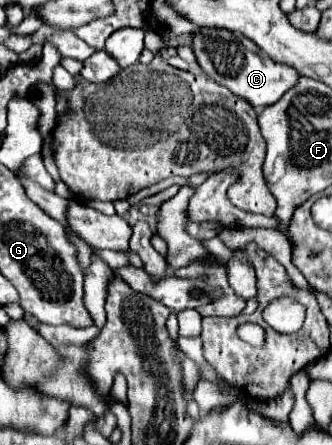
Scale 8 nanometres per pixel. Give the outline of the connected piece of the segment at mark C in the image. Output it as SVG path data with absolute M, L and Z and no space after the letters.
M225 28L197 30L193 34L191 48L197 58L197 64L211 80L229 88L233 94L245 98L255 108L265 108L269 104L275 104L299 80L299 74L293 68L285 64L277 64L269 56L257 56L249 52L241 44L241 38L235 32L229 32Z

